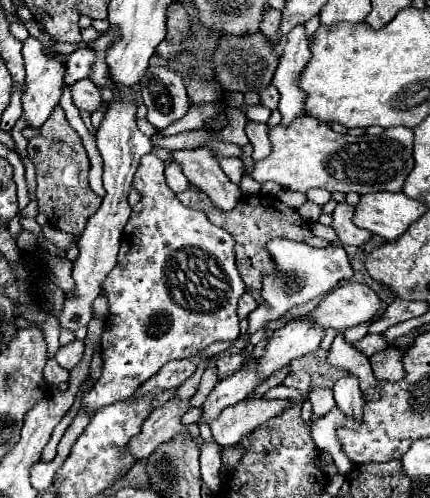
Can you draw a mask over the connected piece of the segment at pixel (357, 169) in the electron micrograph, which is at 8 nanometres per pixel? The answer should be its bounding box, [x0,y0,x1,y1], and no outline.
[244,116,414,194]

